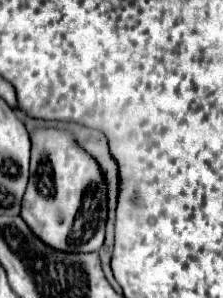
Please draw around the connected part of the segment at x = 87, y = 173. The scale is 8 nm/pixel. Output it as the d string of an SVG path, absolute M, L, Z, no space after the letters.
M39 130L31 136L31 178L21 204L21 218L29 224L31 232L35 232L47 246L59 252L75 252L87 254L97 252L103 246L105 238L105 220L107 220L107 190L103 176L95 164L95 160L85 154L69 132L65 130Z

